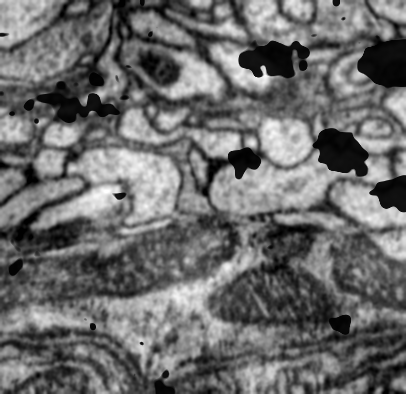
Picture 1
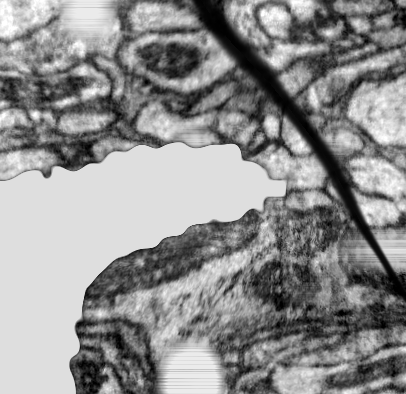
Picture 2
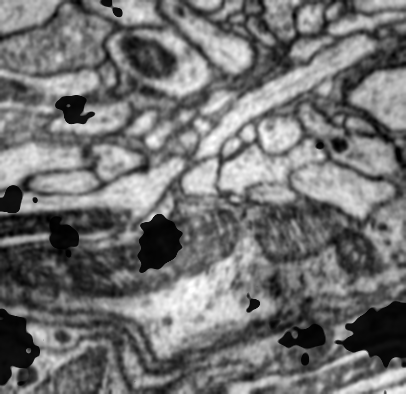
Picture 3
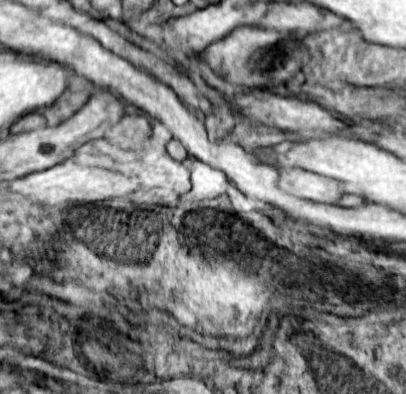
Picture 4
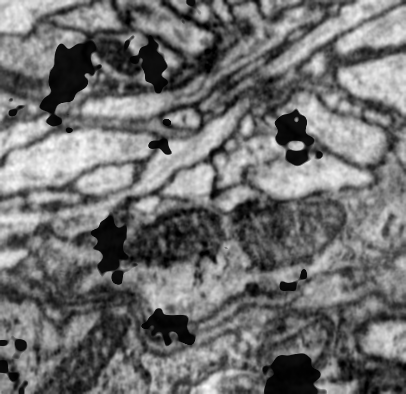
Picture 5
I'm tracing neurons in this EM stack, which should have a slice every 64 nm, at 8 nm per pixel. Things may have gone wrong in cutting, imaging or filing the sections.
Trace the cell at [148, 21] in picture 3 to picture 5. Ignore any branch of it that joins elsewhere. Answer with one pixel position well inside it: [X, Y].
[101, 16]

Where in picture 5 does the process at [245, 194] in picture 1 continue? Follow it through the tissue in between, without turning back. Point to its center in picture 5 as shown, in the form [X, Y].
[260, 149]

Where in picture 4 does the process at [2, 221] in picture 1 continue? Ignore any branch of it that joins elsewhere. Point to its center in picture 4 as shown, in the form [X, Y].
[297, 182]

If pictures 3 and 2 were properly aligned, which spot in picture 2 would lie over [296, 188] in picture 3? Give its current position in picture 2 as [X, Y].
[316, 187]

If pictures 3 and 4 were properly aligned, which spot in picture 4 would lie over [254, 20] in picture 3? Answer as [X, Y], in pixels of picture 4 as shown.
[163, 0]

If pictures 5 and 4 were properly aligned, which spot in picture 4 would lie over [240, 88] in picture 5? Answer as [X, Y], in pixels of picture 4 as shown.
[168, 78]

